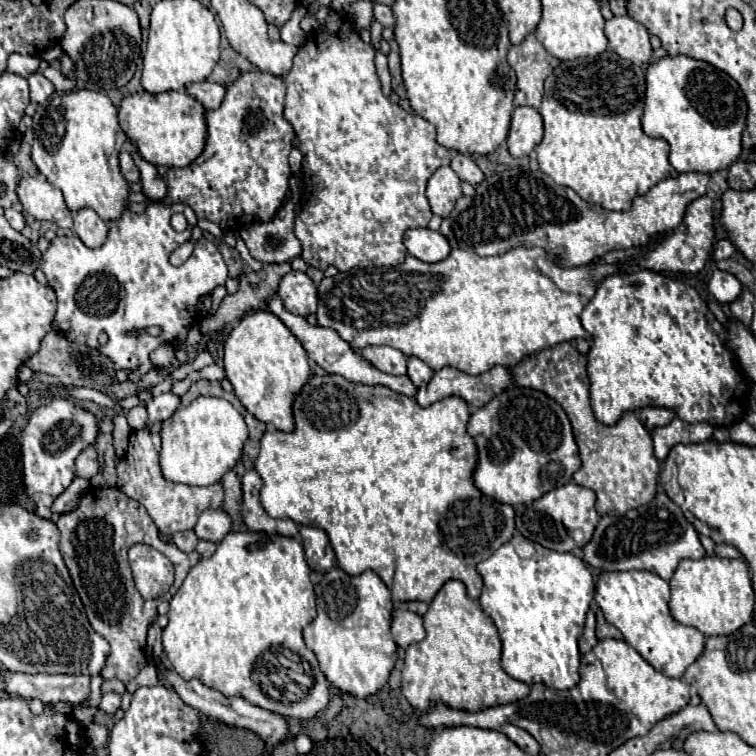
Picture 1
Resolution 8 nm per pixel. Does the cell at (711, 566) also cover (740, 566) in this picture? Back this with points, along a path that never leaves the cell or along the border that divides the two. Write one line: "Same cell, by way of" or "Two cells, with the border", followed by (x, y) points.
Same cell, by way of (726, 572)

